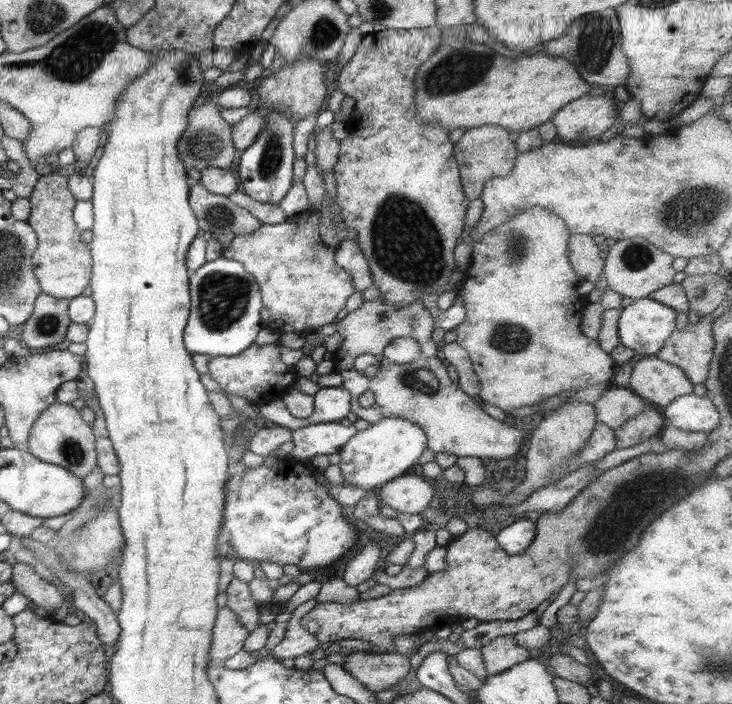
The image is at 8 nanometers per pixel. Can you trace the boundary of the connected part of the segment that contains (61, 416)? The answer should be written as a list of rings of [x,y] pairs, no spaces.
[[[54,403],[43,410],[29,429],[25,448],[41,462],[61,466],[80,479],[96,467],[92,427],[83,422],[79,411],[71,405]]]

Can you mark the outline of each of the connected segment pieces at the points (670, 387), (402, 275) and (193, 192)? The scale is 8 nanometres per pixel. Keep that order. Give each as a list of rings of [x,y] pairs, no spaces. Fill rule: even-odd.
[[[654,356],[634,359],[628,381],[629,389],[654,408],[665,408],[678,396],[691,394],[693,386],[678,366]]]
[[[431,25],[427,28],[418,29],[392,29],[388,28],[383,31],[371,31],[363,36],[357,49],[351,59],[337,73],[337,88],[353,98],[354,106],[348,120],[346,121],[347,137],[341,141],[338,147],[338,162],[332,169],[335,177],[335,188],[337,199],[335,204],[339,207],[339,215],[345,227],[352,228],[356,232],[355,241],[358,244],[363,257],[369,265],[372,286],[380,292],[379,299],[383,303],[393,305],[393,307],[403,307],[415,301],[421,302],[423,294],[440,294],[445,289],[447,282],[451,277],[451,273],[455,270],[455,261],[453,260],[453,248],[457,244],[458,238],[463,231],[463,223],[465,223],[465,211],[467,211],[468,202],[463,195],[460,184],[459,172],[452,154],[454,144],[448,138],[449,132],[443,127],[427,126],[418,120],[417,111],[415,111],[415,103],[413,102],[413,94],[415,94],[415,72],[417,68],[437,50],[441,31],[438,26]]]
[[[200,183],[189,188],[188,206],[195,215],[198,228],[211,234],[229,231],[233,236],[249,234],[262,224],[245,208],[235,206],[225,196],[208,192]]]

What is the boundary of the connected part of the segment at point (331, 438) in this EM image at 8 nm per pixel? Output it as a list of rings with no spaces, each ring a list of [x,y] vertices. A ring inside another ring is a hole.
[[[321,422],[295,429],[291,431],[293,449],[287,457],[303,462],[317,454],[339,453],[355,433],[353,424],[343,426],[339,422]]]

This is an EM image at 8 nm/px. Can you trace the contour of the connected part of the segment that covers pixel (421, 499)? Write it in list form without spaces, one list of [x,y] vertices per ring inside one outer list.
[[[403,474],[386,482],[377,493],[381,498],[379,505],[405,514],[420,514],[429,505],[433,488],[423,477]]]

